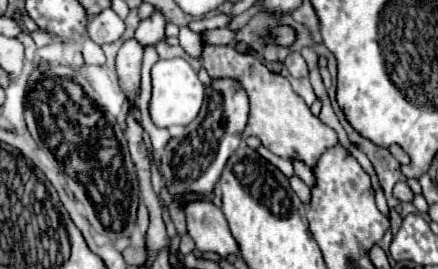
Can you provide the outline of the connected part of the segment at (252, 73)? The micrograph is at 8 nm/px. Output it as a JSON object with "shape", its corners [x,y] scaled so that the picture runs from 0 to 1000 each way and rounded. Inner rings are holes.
{"shape":[[[468,167],[463,249],[473,257],[482,294],[527,286],[541,294],[564,338],[573,368],[573,428],[555,487],[555,509],[582,502],[619,569],[660,599],[692,599],[710,628],[715,613],[724,613],[742,554],[774,539],[769,494],[742,457],[733,457],[724,428],[710,420],[701,383],[664,331],[660,301],[632,271],[619,271],[587,212],[568,197],[546,197],[537,175],[518,175],[518,167],[505,175]]]}

